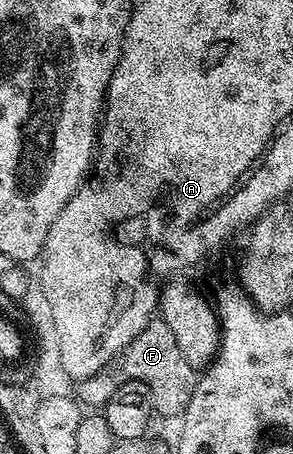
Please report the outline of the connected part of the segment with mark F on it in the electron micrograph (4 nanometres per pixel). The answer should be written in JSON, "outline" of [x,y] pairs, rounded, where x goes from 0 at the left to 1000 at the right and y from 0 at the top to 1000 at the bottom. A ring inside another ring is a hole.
{"outline":[[[532,698],[491,718],[485,733],[471,733],[471,742],[457,742],[423,762],[416,786],[399,789],[389,804],[358,808],[355,815],[300,835],[270,837],[266,879],[290,899],[352,901],[375,883],[375,874],[389,874],[389,857],[403,857],[403,848],[416,848],[433,835],[485,839],[485,848],[512,857],[536,916],[614,919],[648,892],[648,874],[662,874],[672,833],[672,819],[608,769],[604,744],[580,733],[577,718],[546,698]]]}

